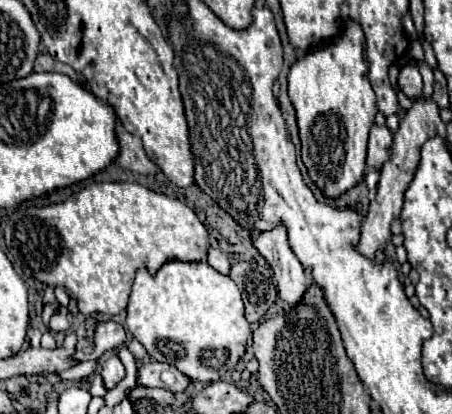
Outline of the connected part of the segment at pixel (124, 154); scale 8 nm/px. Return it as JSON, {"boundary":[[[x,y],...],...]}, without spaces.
{"boundary":[[[120,122],[116,124],[116,130],[118,130],[118,140],[120,140],[120,154],[116,158],[116,162],[126,168],[126,170],[132,170],[132,172],[138,172],[138,174],[156,174],[158,172],[158,166],[146,156],[144,148],[142,148],[142,140],[132,136],[130,132],[126,132]]]}

